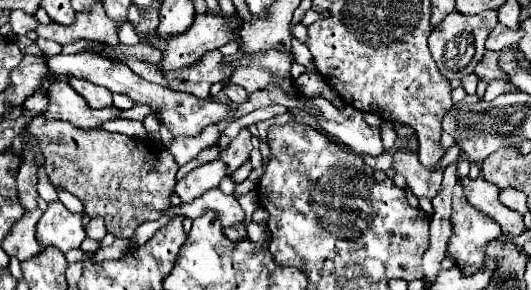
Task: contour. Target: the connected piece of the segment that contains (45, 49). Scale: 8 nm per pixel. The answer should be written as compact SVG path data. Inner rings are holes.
M39 37L36 41L36 45L39 46L41 52L47 56L53 56L61 53L62 45L55 41L44 39Z

